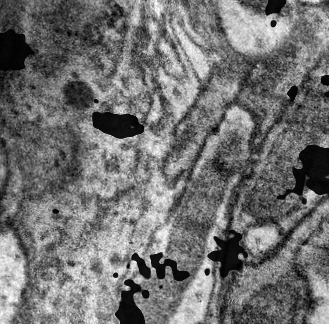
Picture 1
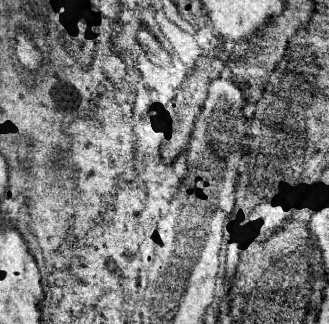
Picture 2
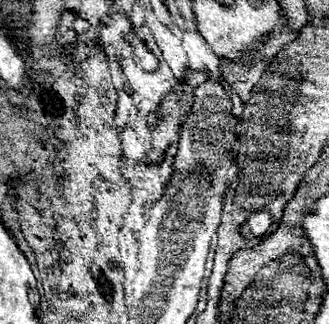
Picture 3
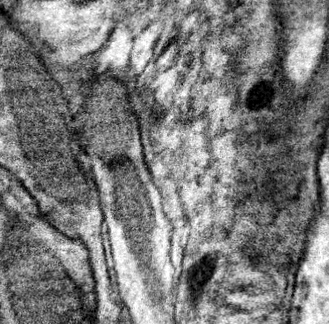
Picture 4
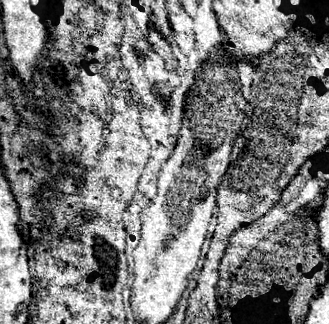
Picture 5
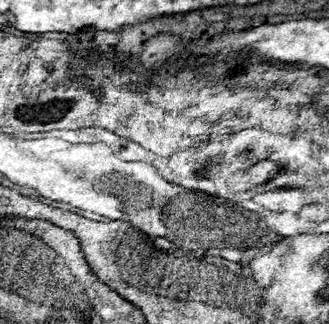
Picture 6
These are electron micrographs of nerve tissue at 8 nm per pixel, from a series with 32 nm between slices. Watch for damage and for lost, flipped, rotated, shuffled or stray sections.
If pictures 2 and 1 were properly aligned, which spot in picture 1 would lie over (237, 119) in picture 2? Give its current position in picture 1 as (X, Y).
(247, 144)

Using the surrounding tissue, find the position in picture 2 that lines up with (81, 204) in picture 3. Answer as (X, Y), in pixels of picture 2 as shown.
(101, 204)

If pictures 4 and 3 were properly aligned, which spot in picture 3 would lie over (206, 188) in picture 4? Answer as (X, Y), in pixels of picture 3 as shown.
(102, 193)

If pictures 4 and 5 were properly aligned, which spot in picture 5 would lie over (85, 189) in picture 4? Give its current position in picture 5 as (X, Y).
(236, 174)

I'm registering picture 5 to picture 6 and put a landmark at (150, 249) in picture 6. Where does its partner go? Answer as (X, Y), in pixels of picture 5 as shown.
(244, 157)

